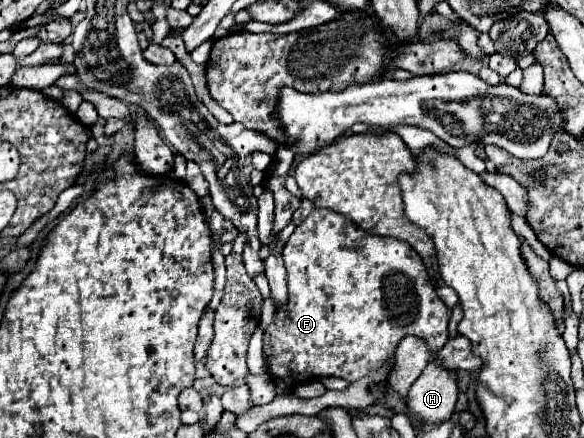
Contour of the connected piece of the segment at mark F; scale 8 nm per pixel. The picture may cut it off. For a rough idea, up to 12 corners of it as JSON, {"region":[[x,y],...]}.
{"region":[[314,209],[286,241],[272,379],[358,381],[450,309],[406,241]]}

